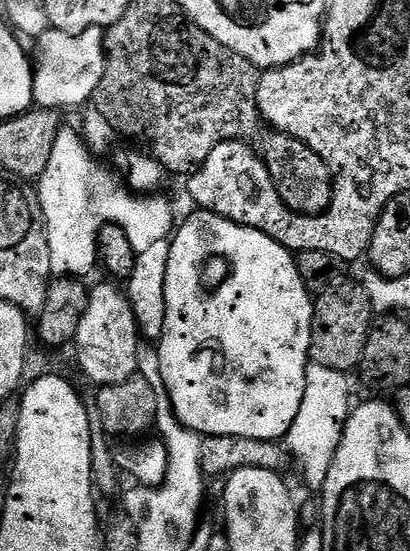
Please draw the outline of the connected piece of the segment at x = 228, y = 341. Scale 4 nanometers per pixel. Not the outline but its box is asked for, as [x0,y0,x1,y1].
[157,209,315,441]

